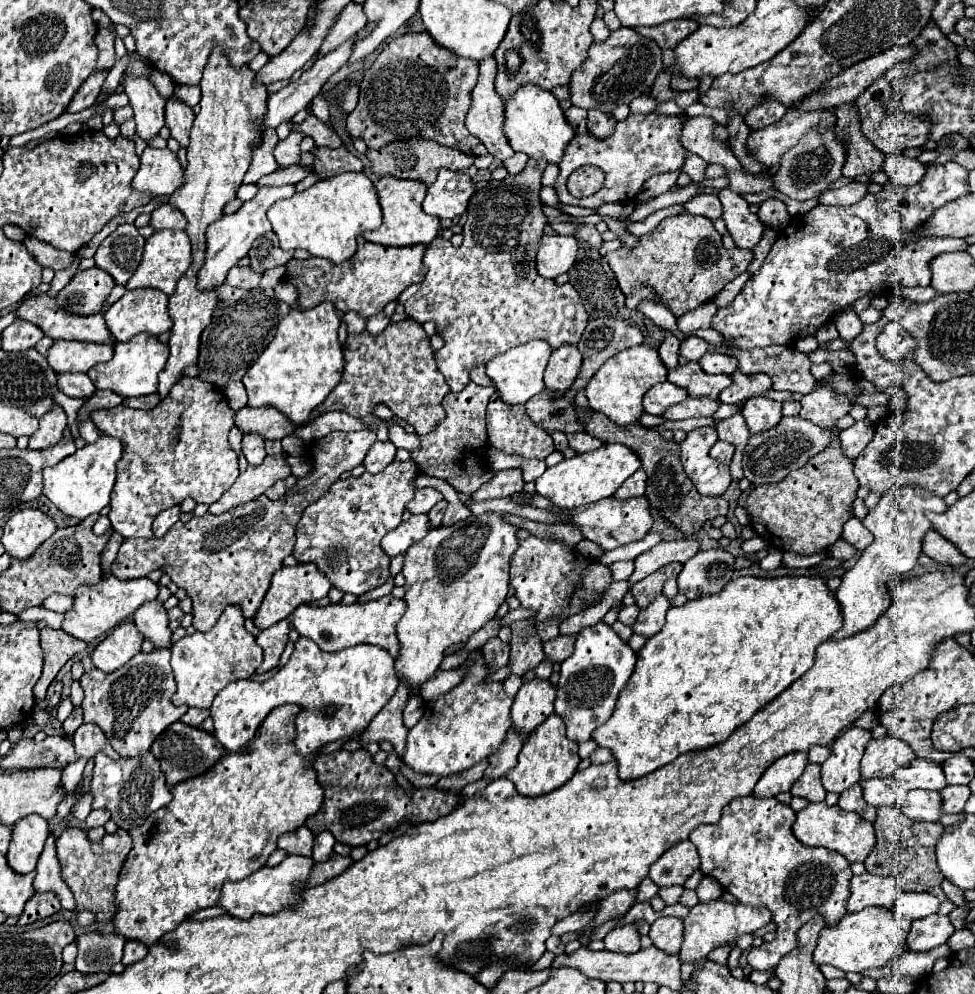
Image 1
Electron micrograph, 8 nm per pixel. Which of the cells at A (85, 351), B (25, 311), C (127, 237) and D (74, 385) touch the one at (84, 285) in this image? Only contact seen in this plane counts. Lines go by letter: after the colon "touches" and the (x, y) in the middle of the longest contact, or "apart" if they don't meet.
A: apart
B: touches (73, 313)
C: touches (107, 273)
D: apart

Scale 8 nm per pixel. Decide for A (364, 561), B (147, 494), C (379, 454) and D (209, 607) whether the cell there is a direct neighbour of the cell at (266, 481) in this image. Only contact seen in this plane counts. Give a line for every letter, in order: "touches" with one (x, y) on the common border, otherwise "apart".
A: apart
B: touches (225, 490)
C: apart
D: touches (235, 506)

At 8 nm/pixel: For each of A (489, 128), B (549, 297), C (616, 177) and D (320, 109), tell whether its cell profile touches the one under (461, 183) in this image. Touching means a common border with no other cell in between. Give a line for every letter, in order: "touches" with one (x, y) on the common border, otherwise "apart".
A: apart
B: touches (468, 201)
C: apart
D: apart

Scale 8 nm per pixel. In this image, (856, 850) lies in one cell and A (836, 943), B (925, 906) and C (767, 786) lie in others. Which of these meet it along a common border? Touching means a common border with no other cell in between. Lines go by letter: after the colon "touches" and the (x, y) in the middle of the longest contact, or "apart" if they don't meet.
A: apart
B: apart
C: apart

